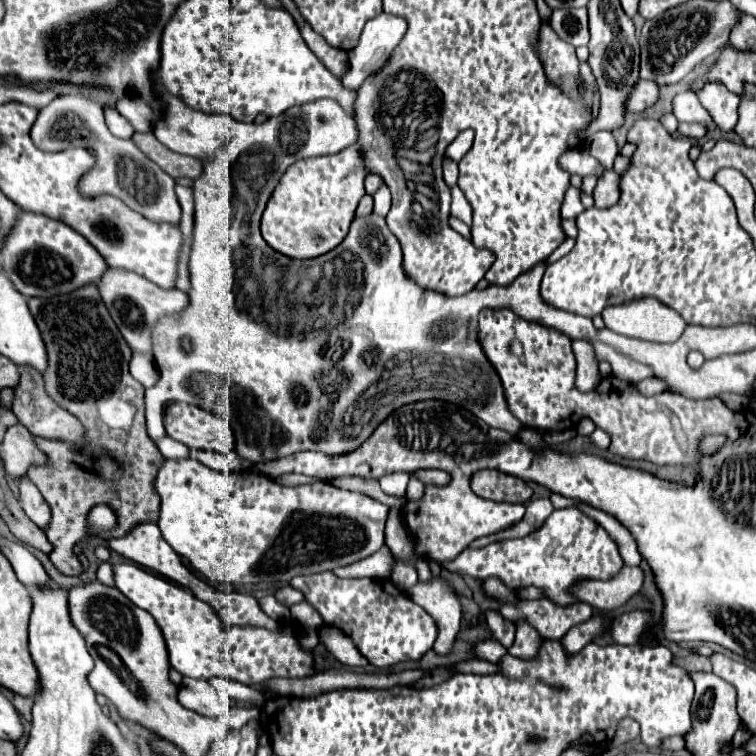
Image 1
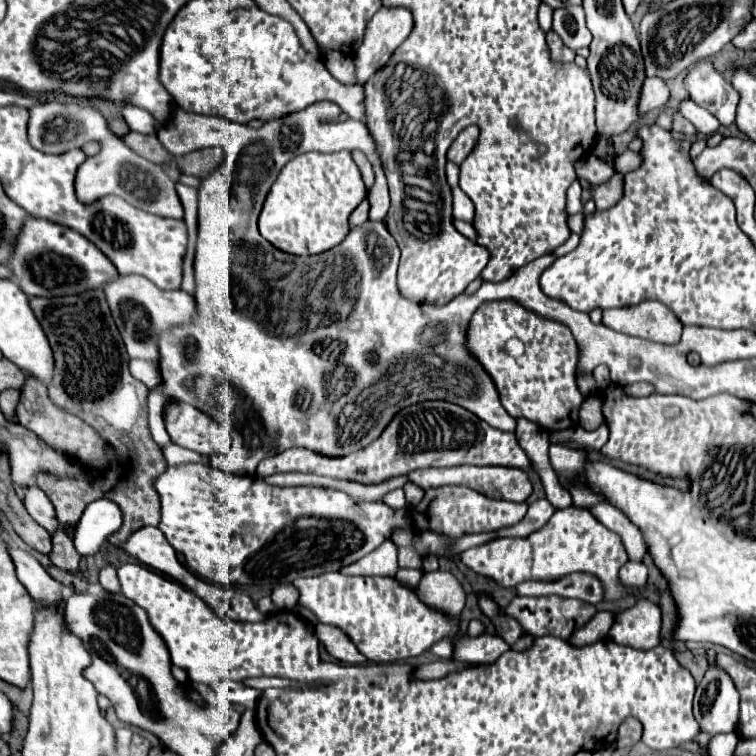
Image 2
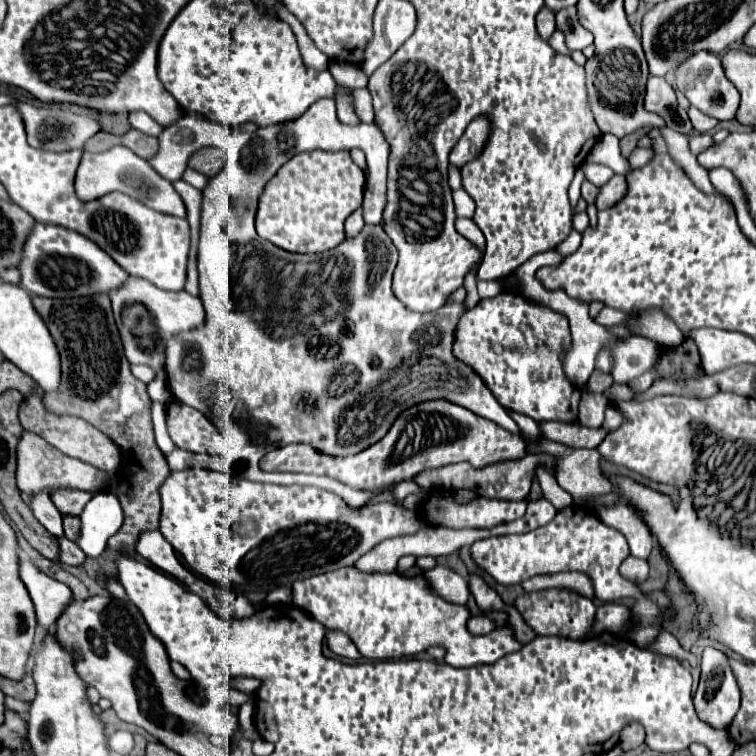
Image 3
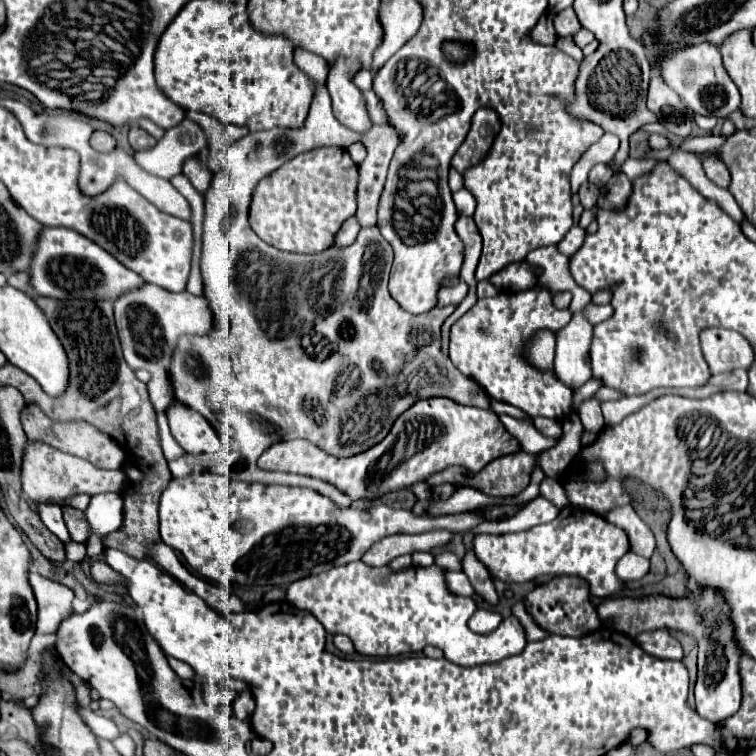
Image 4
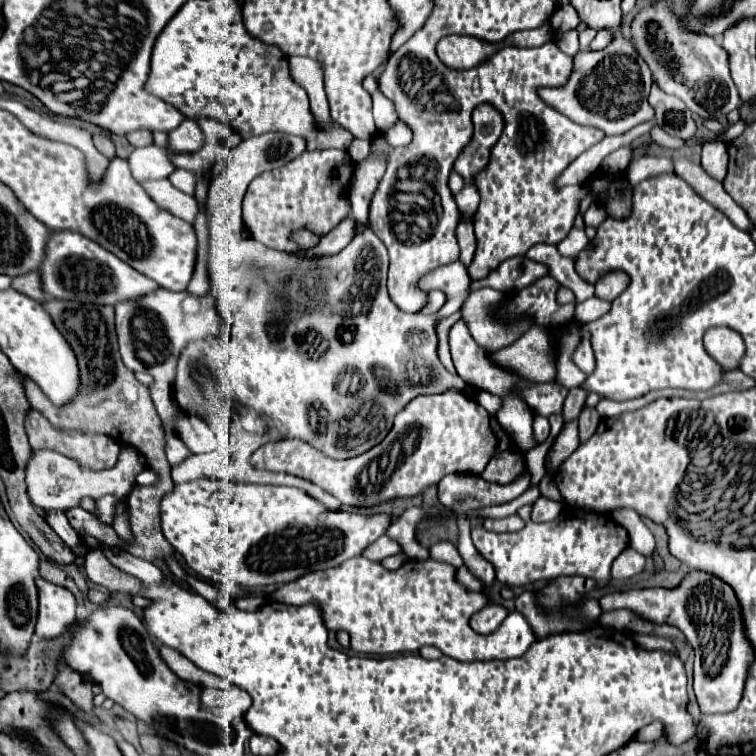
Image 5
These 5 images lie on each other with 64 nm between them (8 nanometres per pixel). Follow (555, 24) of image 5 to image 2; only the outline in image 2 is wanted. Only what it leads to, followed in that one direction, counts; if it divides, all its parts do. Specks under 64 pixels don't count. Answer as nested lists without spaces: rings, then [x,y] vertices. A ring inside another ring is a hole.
[[[552,30],[546,32],[546,44],[550,48],[550,58],[554,62],[574,62],[574,58],[576,58],[574,50],[568,50],[564,46],[564,42],[560,40],[560,36],[556,36],[556,32],[552,32]]]

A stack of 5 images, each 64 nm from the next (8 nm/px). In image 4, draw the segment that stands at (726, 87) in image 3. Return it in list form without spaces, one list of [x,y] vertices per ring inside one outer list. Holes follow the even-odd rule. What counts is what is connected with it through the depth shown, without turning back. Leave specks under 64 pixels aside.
[[[698,44],[692,48],[678,50],[668,54],[660,66],[660,74],[664,82],[678,92],[678,96],[686,102],[692,112],[714,118],[728,118],[734,110],[740,108],[740,92],[736,84],[730,80],[722,66],[720,50],[714,44]]]

